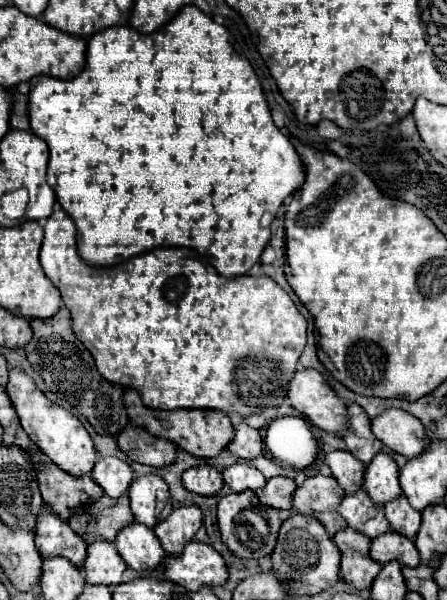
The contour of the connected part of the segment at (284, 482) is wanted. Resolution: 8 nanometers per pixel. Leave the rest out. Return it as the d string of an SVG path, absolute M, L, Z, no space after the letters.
M272 477L262 489L256 491L256 497L262 505L276 507L276 509L290 509L292 507L292 493L296 491L296 483L288 477Z

